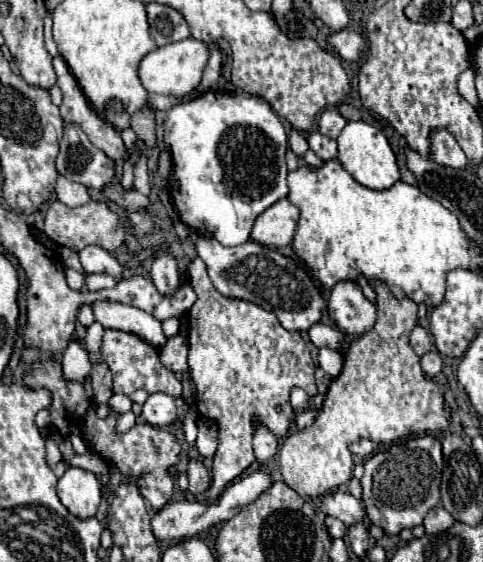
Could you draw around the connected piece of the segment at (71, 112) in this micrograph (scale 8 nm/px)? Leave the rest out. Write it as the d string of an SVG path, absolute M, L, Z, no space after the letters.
M61 55L53 57L53 69L57 73L57 85L63 93L63 103L59 105L61 119L79 125L95 147L99 147L111 161L119 161L125 153L123 139L119 131L103 121L87 103L83 91L79 89L75 77L71 75L67 63Z

